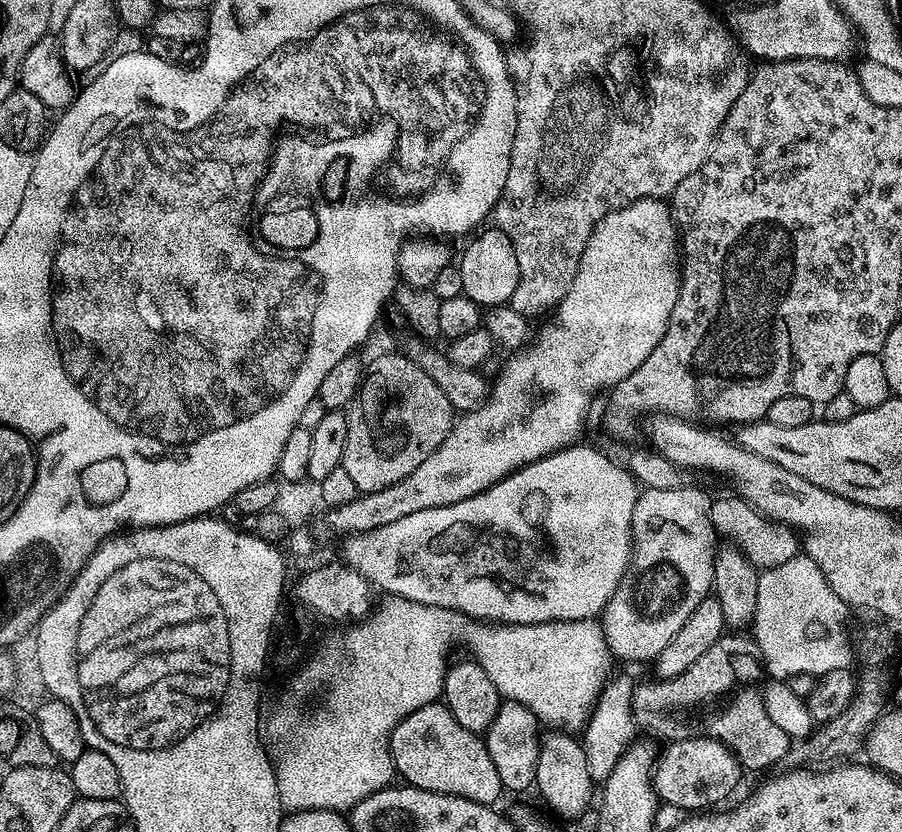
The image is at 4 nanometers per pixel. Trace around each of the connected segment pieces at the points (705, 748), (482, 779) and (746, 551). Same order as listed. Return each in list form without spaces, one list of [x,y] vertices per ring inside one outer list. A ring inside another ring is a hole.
[[[702,736],[673,740],[667,746],[669,748],[659,755],[654,770],[657,797],[672,808],[685,808],[688,814],[723,805],[720,803],[735,790],[742,773],[742,765],[732,749],[720,740]]]
[[[443,702],[422,706],[422,710],[414,710],[414,714],[398,722],[388,750],[392,754],[392,767],[405,785],[489,806],[495,805],[502,795],[498,770],[490,759],[487,743],[461,726]]]
[[[735,494],[716,496],[710,510],[712,529],[721,541],[729,540],[735,551],[741,552],[747,560],[758,570],[782,566],[782,562],[790,562],[790,558],[798,555],[798,536],[793,529],[769,520],[747,500]]]

